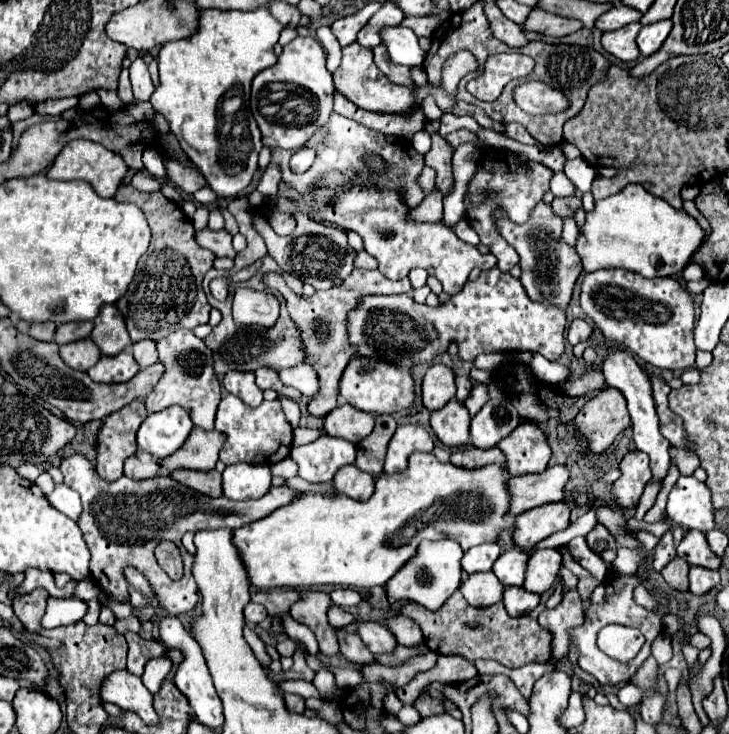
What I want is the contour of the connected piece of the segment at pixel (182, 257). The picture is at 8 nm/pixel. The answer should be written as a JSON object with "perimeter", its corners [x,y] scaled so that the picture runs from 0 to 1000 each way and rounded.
{"perimeter":[[[166,252],[158,263],[158,271],[193,282],[210,317],[207,334],[191,353],[185,377],[174,399],[160,410],[180,462],[215,465],[229,459],[235,451],[243,451],[246,446],[267,448],[270,443],[284,440],[289,416],[281,407],[276,383],[278,375],[292,364],[295,347],[267,331],[267,312],[262,307],[262,298],[224,263],[193,263],[182,252]]]}

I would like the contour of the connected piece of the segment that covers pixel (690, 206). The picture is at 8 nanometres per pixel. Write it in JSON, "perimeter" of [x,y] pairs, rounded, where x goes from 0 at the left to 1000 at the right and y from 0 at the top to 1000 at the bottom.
{"perimeter":[[[945,272],[945,274],[937,275],[937,283],[940,285],[940,287],[944,292],[947,292],[948,294],[951,294],[957,301],[957,304],[960,305],[960,308],[967,315],[967,323],[966,323],[966,326],[963,328],[963,332],[967,331],[970,328],[973,320],[974,320],[974,316],[975,316],[975,309],[974,309],[971,301],[959,289],[959,286],[956,285],[952,274]]]}

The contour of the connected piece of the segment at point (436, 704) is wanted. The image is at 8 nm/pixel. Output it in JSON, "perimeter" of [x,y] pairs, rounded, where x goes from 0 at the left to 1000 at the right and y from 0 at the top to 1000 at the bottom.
{"perimeter":[[[583,936],[583,939],[578,941],[578,947],[575,947],[572,955],[567,958],[567,963],[578,971],[578,977],[597,974],[597,971],[608,971],[608,955],[599,952],[599,950],[591,950],[588,936]]]}

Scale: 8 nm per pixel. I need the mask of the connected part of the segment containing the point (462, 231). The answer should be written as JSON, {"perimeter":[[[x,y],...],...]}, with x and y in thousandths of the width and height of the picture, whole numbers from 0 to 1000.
{"perimeter":[[[635,296],[623,309],[624,319],[635,328],[646,331],[646,334],[657,334],[658,326],[654,323],[654,317],[649,315],[649,309],[643,307],[643,301]]]}

